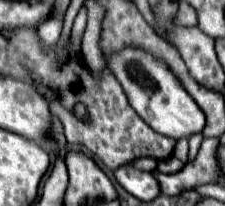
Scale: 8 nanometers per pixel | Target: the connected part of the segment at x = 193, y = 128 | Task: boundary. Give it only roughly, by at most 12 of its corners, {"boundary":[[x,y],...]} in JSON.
{"boundary":[[157,56],[107,58],[131,108],[159,134],[189,138],[205,114]]}

